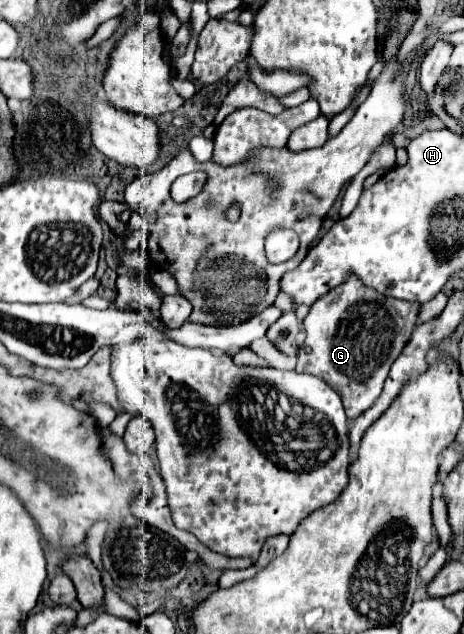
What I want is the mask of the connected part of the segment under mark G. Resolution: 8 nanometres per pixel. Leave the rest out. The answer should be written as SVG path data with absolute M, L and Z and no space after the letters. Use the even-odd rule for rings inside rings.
M349 275L341 285L333 287L311 305L311 311L303 321L307 337L303 341L303 347L299 349L297 371L321 377L341 397L343 407L347 411L347 419L357 419L381 395L383 381L387 379L393 361L401 355L401 351L407 347L411 339L413 327L417 325L419 317L419 307L421 303L397 301L393 297L379 295L375 289L365 287L365 283L359 277Z

